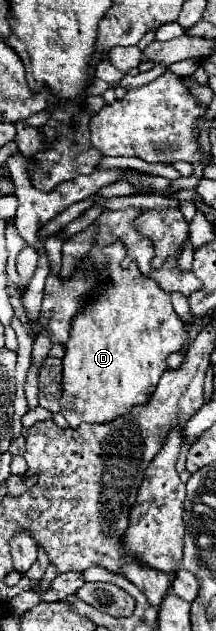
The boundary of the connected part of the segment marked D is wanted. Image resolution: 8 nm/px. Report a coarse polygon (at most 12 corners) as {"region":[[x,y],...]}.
{"region":[[121,262],[71,320],[61,414],[143,404],[187,342],[171,296]]}

